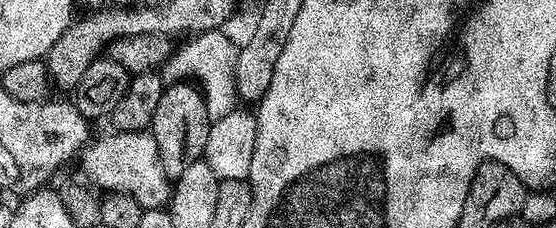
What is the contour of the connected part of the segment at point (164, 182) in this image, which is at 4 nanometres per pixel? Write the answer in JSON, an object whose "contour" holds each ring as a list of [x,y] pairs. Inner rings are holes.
{"contour":[[[112,131],[109,134],[109,137],[104,137],[101,141],[93,140],[83,150],[83,172],[88,174],[88,178],[97,189],[130,195],[138,199],[138,203],[144,210],[165,208],[172,195],[173,182],[162,167],[158,155],[158,143],[152,138],[151,132]]]}

